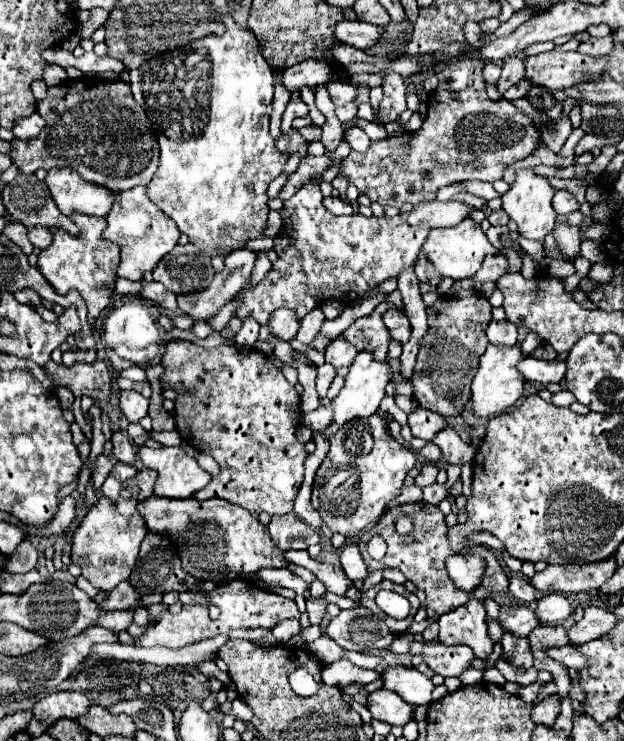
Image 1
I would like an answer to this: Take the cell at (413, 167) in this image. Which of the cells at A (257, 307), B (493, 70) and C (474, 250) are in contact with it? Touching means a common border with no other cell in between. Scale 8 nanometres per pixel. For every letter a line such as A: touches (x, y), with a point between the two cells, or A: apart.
A: touches (424, 201)
B: touches (482, 74)
C: apart

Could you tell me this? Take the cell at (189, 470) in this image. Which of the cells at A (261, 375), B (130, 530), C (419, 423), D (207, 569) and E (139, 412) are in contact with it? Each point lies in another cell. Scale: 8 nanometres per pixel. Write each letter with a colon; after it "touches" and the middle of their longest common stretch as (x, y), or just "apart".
A: touches (201, 488)
B: apart
C: apart
D: touches (172, 497)
E: apart

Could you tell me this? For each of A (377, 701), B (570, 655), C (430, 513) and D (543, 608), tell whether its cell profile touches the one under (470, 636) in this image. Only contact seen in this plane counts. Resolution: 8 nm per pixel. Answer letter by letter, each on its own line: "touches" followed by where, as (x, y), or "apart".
A: apart
B: apart
C: touches (453, 609)
D: apart

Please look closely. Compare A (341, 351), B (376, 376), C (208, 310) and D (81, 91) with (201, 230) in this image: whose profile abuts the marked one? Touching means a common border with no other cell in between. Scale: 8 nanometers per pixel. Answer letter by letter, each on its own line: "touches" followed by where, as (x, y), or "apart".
A: apart
B: apart
C: touches (233, 251)
D: touches (152, 128)

